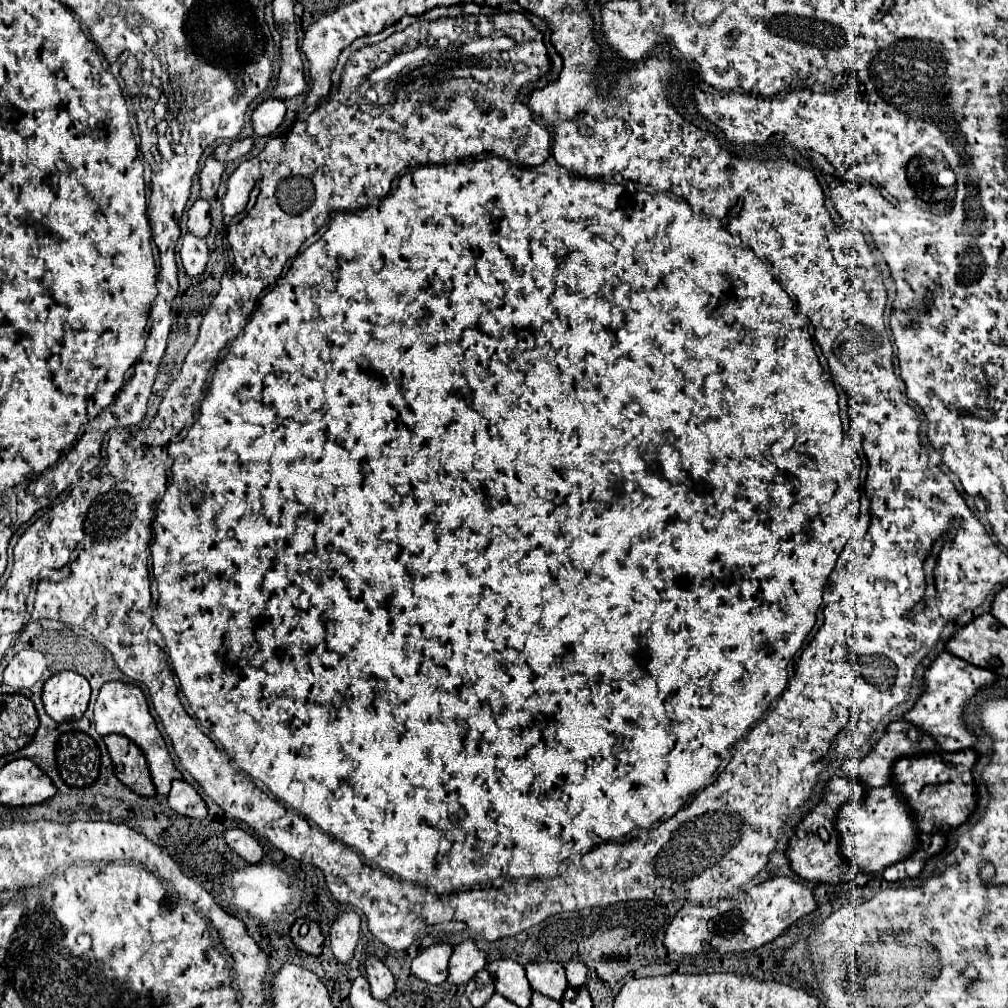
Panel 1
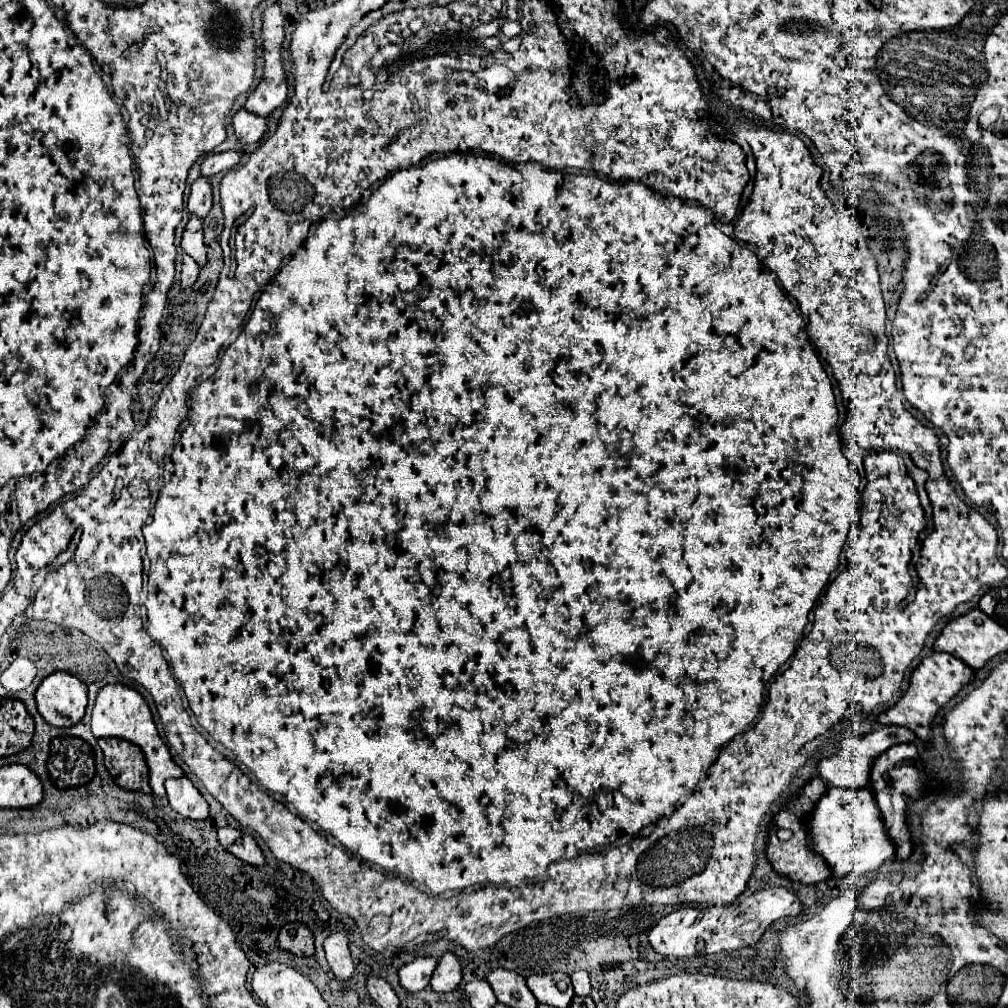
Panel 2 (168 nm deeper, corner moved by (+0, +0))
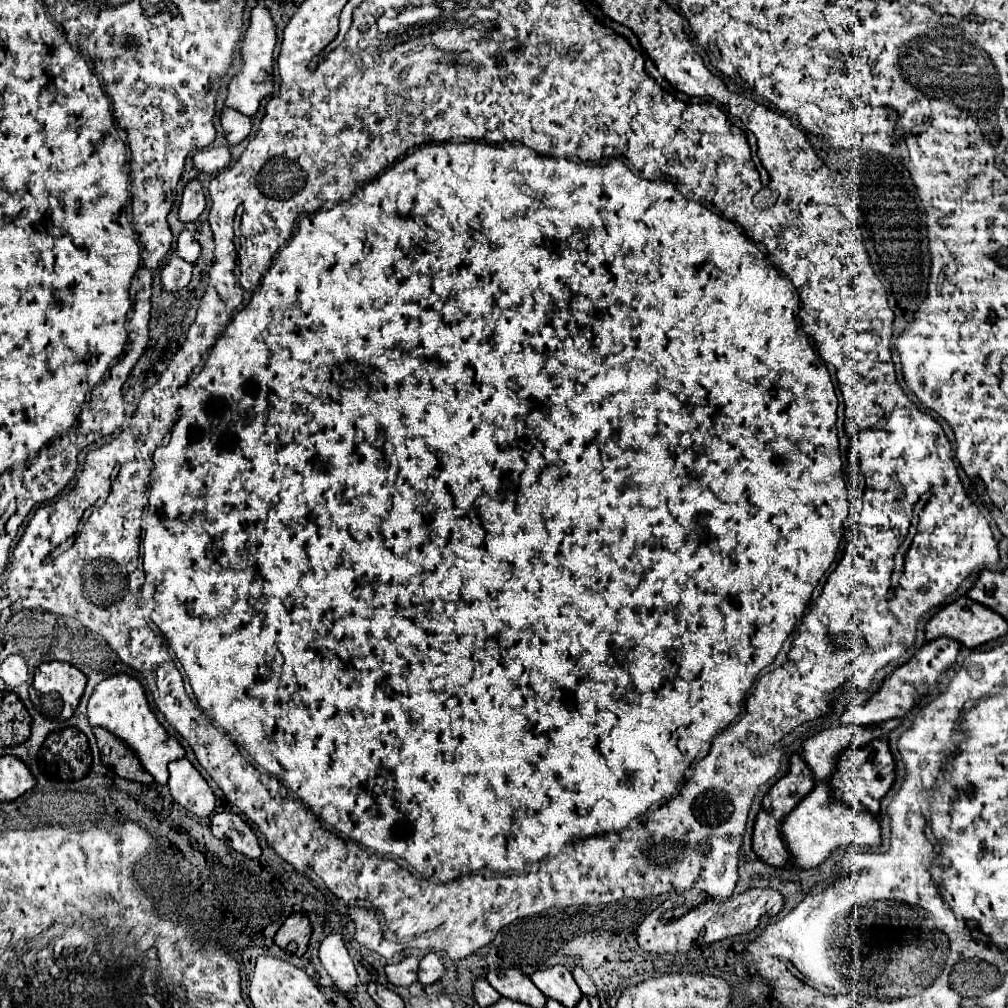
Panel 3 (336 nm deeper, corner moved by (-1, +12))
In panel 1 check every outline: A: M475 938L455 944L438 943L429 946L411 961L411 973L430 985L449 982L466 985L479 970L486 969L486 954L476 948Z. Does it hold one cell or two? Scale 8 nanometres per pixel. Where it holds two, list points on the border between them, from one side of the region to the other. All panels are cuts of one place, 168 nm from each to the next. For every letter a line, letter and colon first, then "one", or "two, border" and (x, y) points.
A: two, border (453, 944), (448, 958), (446, 981)

